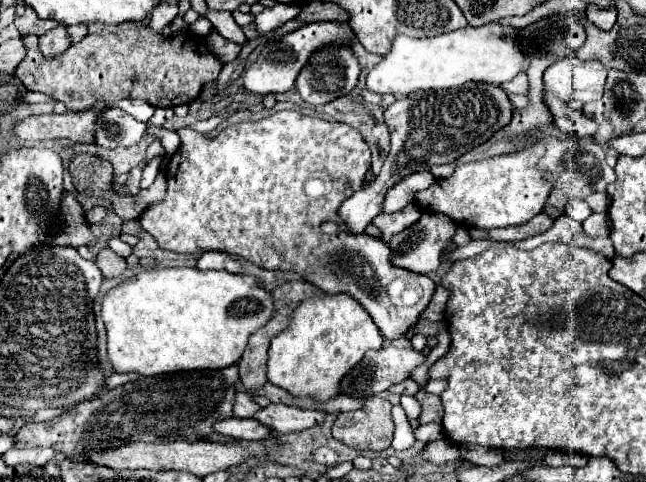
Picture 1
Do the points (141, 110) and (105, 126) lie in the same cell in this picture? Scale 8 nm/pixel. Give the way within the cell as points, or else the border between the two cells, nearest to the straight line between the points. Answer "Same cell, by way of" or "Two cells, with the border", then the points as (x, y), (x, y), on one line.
Two cells, with the border (112, 104), (113, 106), (123, 109), (124, 111), (126, 111), (126, 113), (132, 114), (132, 117), (135, 117), (138, 121), (147, 124)

